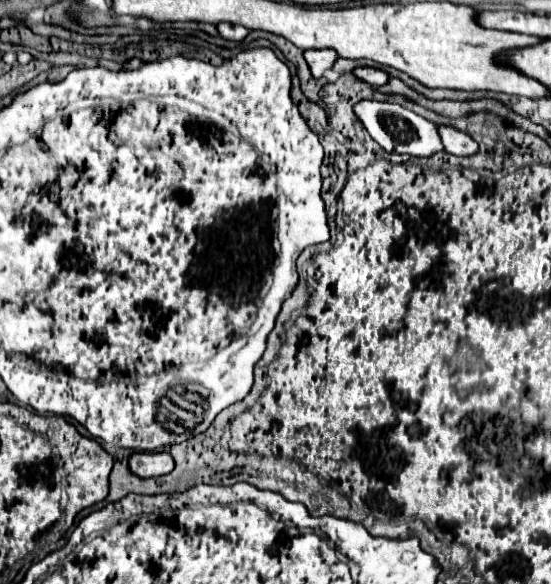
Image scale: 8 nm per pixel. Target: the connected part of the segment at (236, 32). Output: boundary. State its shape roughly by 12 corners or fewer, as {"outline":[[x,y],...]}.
{"outline":[[220,23],[218,33],[228,41],[244,41],[246,27]]}

